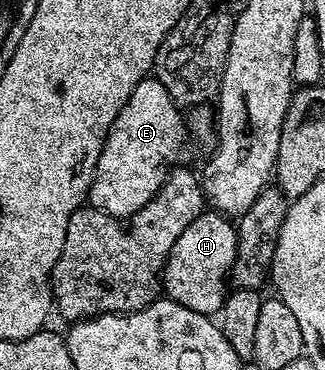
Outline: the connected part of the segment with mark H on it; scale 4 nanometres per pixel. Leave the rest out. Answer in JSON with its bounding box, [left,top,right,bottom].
[161,211,237,314]

